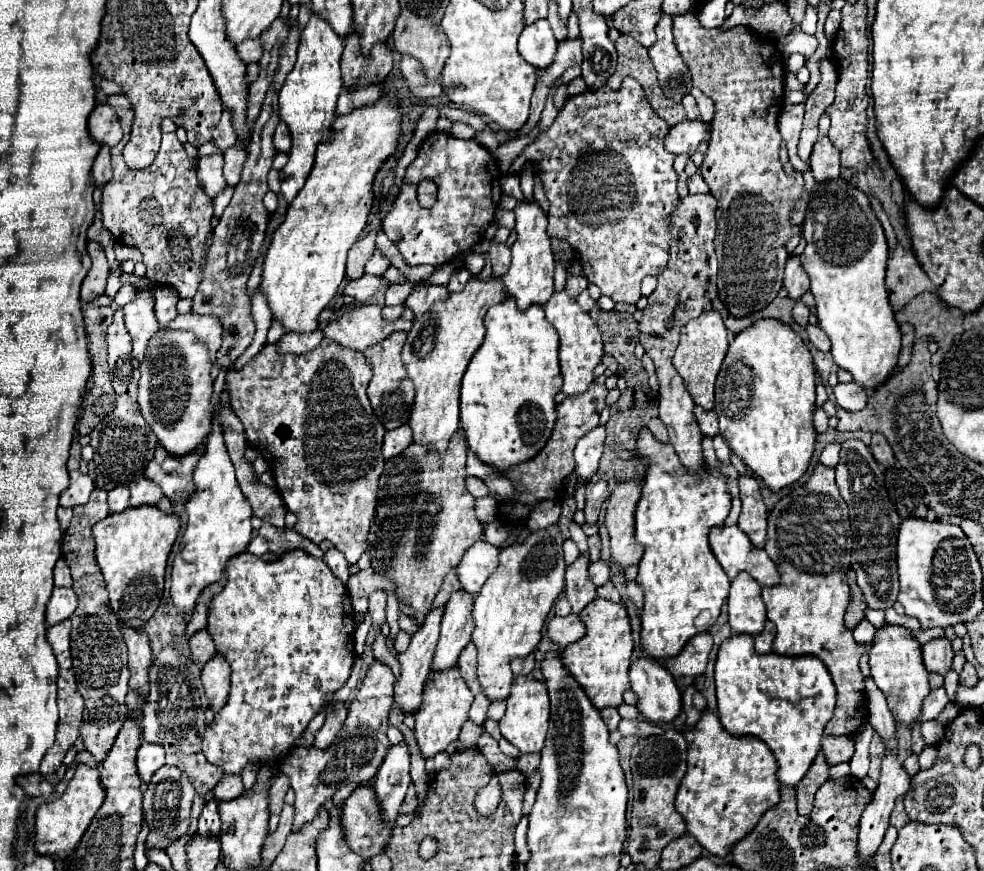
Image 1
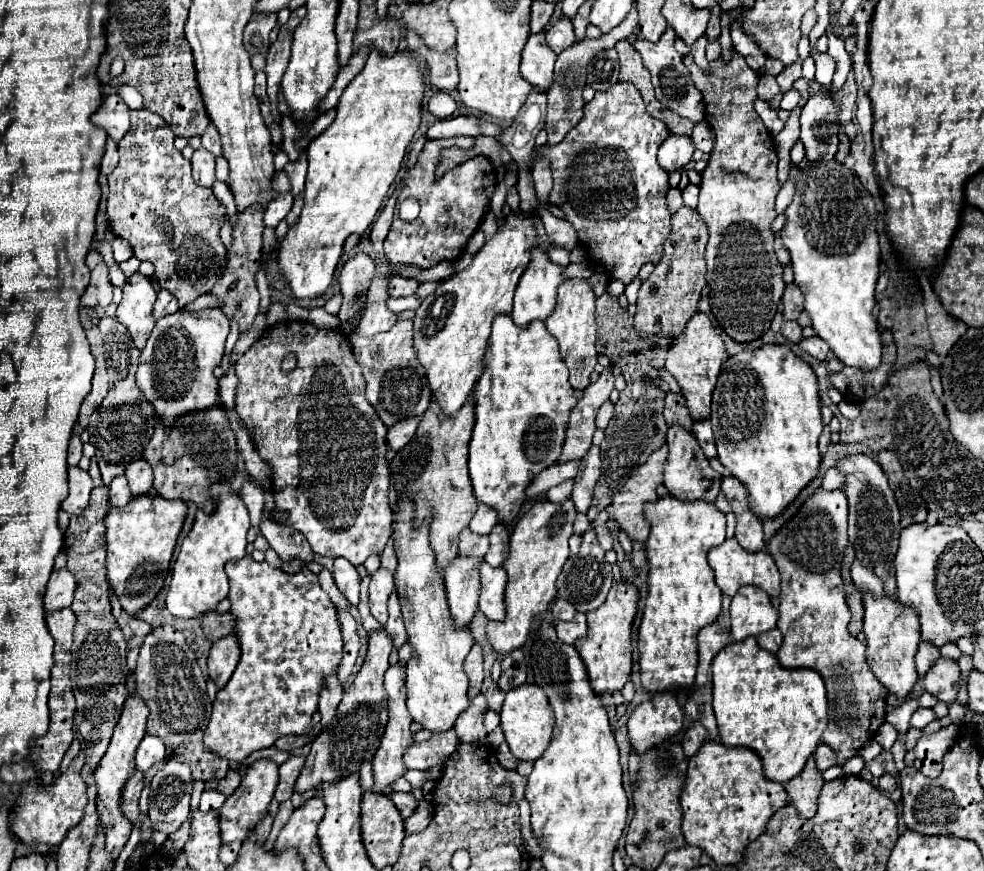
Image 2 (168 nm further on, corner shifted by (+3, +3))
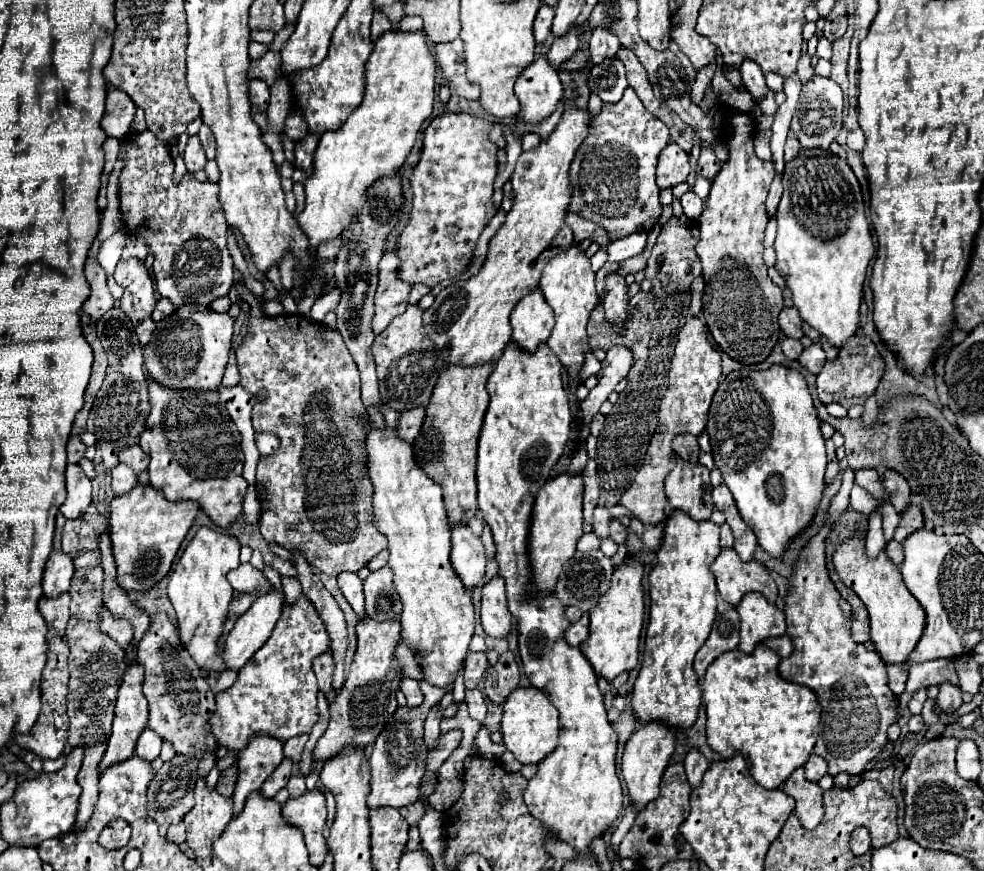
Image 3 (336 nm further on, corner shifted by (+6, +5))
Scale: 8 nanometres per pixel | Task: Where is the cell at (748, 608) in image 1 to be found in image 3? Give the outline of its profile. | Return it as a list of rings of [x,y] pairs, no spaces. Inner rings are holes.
[[[748,593],[736,609],[742,619],[738,649],[744,653],[752,653],[762,641],[786,633],[784,613],[770,605],[760,593]]]

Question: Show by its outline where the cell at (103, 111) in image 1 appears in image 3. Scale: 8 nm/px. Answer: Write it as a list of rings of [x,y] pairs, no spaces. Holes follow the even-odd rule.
[[[110,89],[106,97],[106,113],[102,117],[102,129],[116,139],[126,137],[134,119],[136,105],[122,89]]]

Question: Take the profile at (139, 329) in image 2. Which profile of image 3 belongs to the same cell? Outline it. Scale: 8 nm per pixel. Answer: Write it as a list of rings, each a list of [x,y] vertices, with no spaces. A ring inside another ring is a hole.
[[[140,259],[120,261],[114,271],[114,279],[118,285],[124,287],[124,295],[120,299],[122,311],[130,317],[140,345],[148,345],[152,331],[156,327],[152,321],[156,295],[152,277],[144,261]]]

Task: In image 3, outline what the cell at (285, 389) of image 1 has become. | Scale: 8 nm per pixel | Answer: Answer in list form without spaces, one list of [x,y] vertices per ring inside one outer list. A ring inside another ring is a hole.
[[[236,269],[234,271],[234,285],[238,291],[238,297],[242,301],[246,301],[250,305],[250,323],[248,323],[248,333],[240,345],[240,349],[236,349],[236,361],[238,361],[238,369],[240,369],[240,385],[250,393],[250,395],[258,395],[260,391],[266,391],[266,399],[264,401],[256,401],[254,409],[252,409],[252,423],[254,423],[254,431],[256,433],[276,433],[280,437],[280,447],[276,453],[260,457],[258,461],[258,473],[256,473],[256,489],[258,489],[258,497],[262,503],[262,517],[260,517],[260,533],[268,543],[278,543],[284,549],[296,549],[304,555],[304,559],[318,567],[322,573],[338,577],[340,573],[348,571],[348,573],[358,573],[360,569],[364,569],[368,565],[368,561],[378,555],[382,549],[386,549],[386,537],[382,537],[382,533],[378,533],[378,529],[374,527],[372,521],[372,485],[370,479],[366,477],[366,447],[364,447],[364,439],[366,439],[366,431],[364,425],[360,425],[356,421],[358,415],[366,413],[366,407],[360,401],[360,373],[358,367],[354,363],[354,359],[350,357],[350,351],[346,349],[342,337],[338,331],[328,329],[320,323],[310,321],[304,315],[280,315],[280,317],[264,317],[262,319],[262,307],[258,305],[258,297],[246,287],[244,283],[244,275]]]

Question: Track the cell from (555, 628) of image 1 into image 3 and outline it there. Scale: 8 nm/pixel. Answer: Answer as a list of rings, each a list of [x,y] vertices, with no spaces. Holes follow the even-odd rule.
[[[584,613],[582,617],[580,617],[580,621],[576,621],[568,631],[566,631],[566,641],[572,645],[572,647],[580,647],[582,645],[582,641],[586,641],[588,639],[588,613]]]

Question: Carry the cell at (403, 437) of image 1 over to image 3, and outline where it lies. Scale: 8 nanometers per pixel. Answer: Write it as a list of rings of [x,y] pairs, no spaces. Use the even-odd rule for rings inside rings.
[[[422,405],[418,409],[410,409],[410,411],[402,413],[400,423],[398,423],[398,435],[404,441],[414,441],[420,433],[424,417],[426,417],[426,407],[422,407]]]

